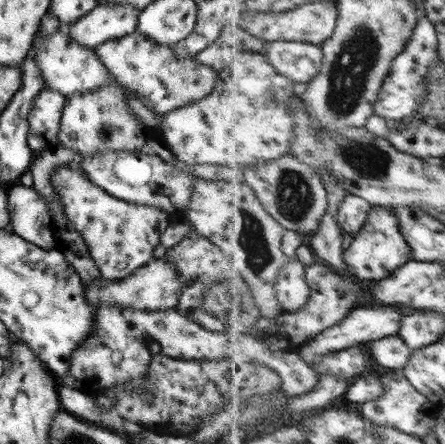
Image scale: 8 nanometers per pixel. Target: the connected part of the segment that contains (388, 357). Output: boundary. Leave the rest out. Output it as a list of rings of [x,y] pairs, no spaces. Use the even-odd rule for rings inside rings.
[[[400,335],[384,337],[375,343],[372,342],[371,345],[373,345],[373,351],[370,352],[381,365],[400,372],[411,363],[415,352]]]

